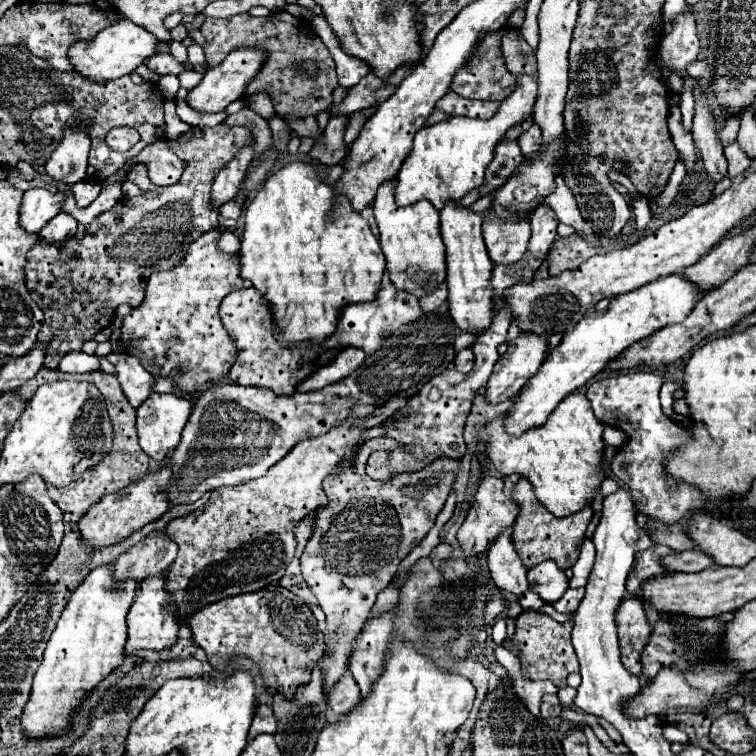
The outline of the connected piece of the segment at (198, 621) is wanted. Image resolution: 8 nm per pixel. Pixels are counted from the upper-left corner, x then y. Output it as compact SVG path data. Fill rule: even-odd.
M262 588L258 592L230 596L230 598L224 598L220 602L208 604L188 618L188 626L192 630L192 640L204 648L208 662L214 668L222 670L224 664L228 662L228 656L232 656L232 654L250 656L260 666L266 688L282 692L288 698L292 698L296 686L308 682L310 672L312 672L310 668L324 654L324 634L318 630L318 622L316 622L314 614L298 596L294 596L290 590L282 590L282 588L278 588L278 594L274 590Z

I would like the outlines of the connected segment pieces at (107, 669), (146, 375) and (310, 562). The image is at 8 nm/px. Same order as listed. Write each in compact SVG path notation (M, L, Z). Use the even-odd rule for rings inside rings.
M104 564L94 570L84 578L84 582L72 590L72 596L46 644L44 658L40 668L34 674L34 684L32 684L32 694L28 704L24 706L22 712L22 730L30 738L48 738L56 734L64 734L68 730L68 720L72 716L74 706L94 688L98 682L110 674L116 666L122 664L124 658L124 646L128 640L128 626L126 626L126 612L130 604L134 602L134 596L138 592L138 582L136 580L126 580L126 582L114 582L114 564Z
M120 352L116 362L118 382L128 398L128 402L138 408L150 394L156 382L156 376L142 364L142 360L134 354Z
M388 436L372 438L362 444L360 454L350 470L342 470L338 476L328 476L328 480L324 480L328 504L316 510L314 532L300 558L304 580L318 598L328 622L328 658L324 658L326 692L328 686L338 682L338 678L344 674L348 650L352 650L352 638L356 638L356 630L360 630L360 626L364 626L368 620L378 592L382 592L392 582L400 562L434 526L460 468L458 460L438 456L432 464L418 472L394 474L390 480L374 480L364 470L366 458L372 450L392 452L402 450L402 446ZM438 472L446 474L446 480L424 494L424 498L412 500L400 494L400 486L418 482L418 478L430 478Z

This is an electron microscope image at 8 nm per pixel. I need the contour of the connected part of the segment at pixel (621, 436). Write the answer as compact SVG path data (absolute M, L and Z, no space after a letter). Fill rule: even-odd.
M606 426L606 430L604 430L604 442L606 442L606 444L619 448L626 440L627 437L622 430L619 428L612 428L612 426Z

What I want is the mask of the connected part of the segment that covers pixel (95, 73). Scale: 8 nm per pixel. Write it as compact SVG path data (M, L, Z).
M118 20L114 24L110 24L108 28L100 30L98 36L90 42L78 42L76 46L72 46L70 50L70 58L76 70L80 70L86 78L92 78L96 82L100 80L116 80L120 76L126 76L130 72L134 72L146 58L150 58L152 54L156 54L156 46L158 46L158 38L148 32L146 28L128 22L128 20Z

